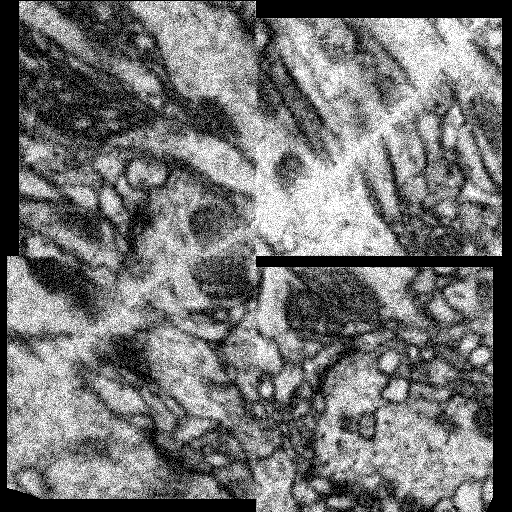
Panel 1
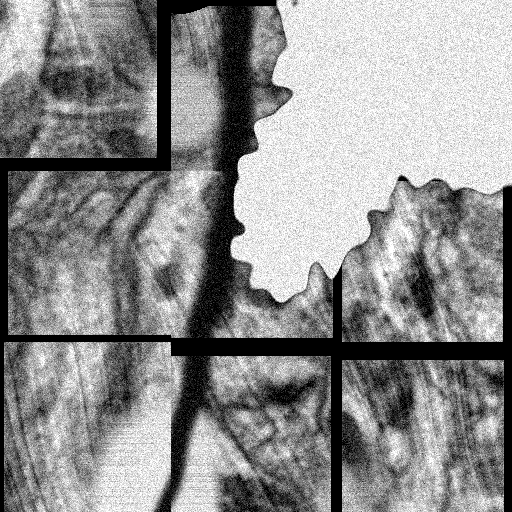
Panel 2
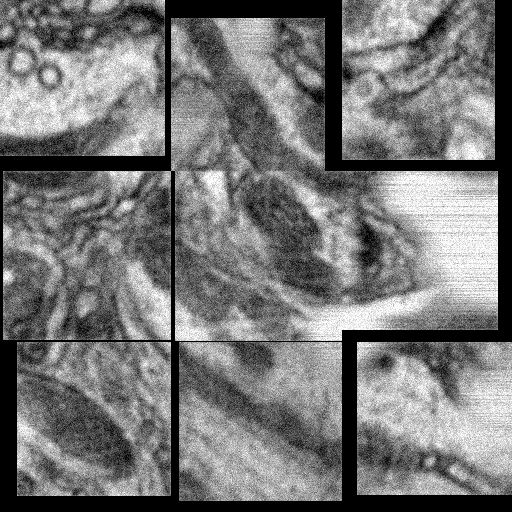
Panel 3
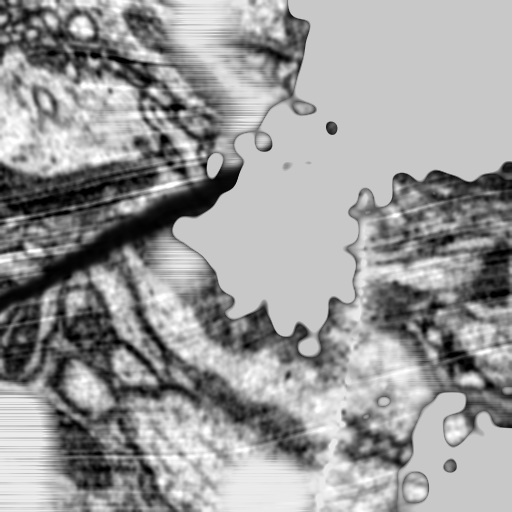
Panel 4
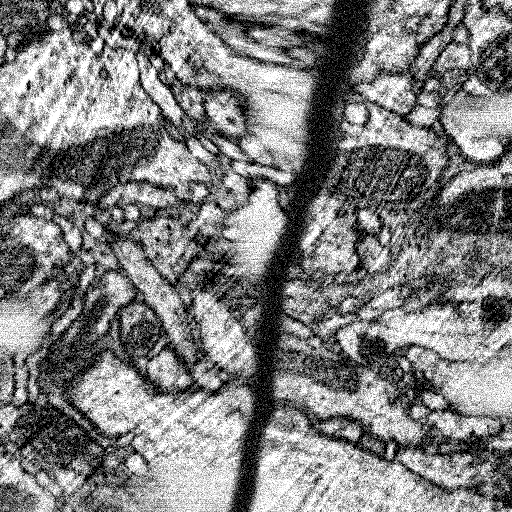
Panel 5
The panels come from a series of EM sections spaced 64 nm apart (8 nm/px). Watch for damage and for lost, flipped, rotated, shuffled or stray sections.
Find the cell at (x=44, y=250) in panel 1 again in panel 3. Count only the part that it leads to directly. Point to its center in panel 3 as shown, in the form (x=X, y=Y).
(x=468, y=150)

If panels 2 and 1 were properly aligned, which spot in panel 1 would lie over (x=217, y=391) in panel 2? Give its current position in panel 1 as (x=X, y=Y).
(x=181, y=182)

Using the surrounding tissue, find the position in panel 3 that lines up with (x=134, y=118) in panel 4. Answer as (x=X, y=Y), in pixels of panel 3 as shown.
(x=145, y=66)

